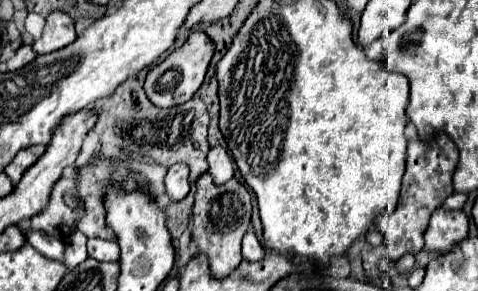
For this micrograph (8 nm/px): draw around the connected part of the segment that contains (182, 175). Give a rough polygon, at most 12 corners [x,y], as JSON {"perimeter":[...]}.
{"perimeter":[[183,163],[169,167],[165,177],[171,201],[187,197],[189,167]]}

